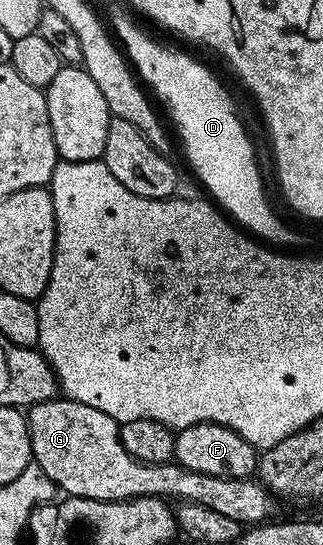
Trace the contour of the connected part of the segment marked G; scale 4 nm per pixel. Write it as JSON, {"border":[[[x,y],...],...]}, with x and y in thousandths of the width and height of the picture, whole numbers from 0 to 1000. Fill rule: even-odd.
{"border":[[[173,727],[93,747],[80,761],[105,853],[130,859],[139,873],[152,873],[152,881],[164,881],[198,908],[328,921],[393,921],[402,914],[502,914],[508,917],[554,914],[557,923],[594,921],[622,925],[635,932],[659,932],[659,939],[687,939],[746,961],[814,961],[854,949],[854,908],[786,875],[635,873],[622,866],[591,866],[585,859],[557,855],[539,844],[511,851],[449,851],[437,844],[412,844],[412,837],[387,829],[387,815],[375,815],[368,798],[375,776],[350,771],[350,763],[325,763],[325,756],[300,756],[300,749],[276,749],[276,741],[251,741],[204,727]]]}

